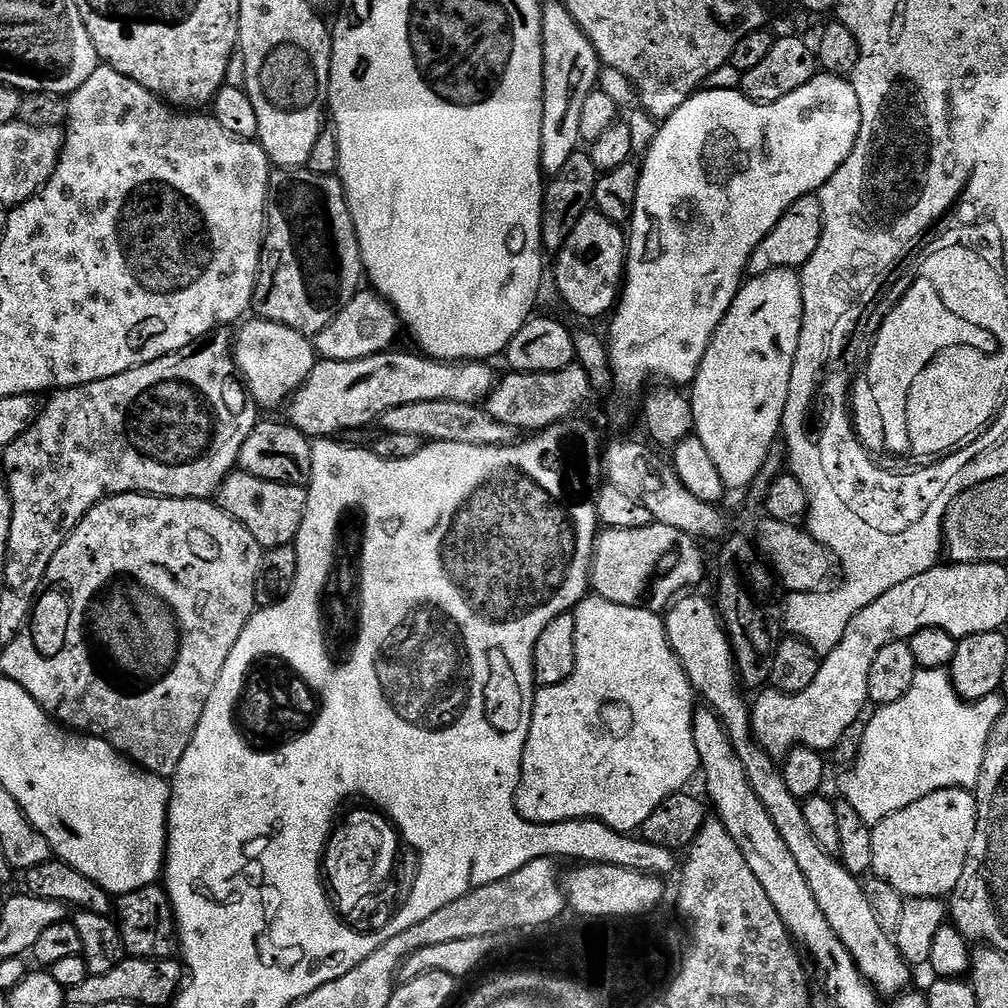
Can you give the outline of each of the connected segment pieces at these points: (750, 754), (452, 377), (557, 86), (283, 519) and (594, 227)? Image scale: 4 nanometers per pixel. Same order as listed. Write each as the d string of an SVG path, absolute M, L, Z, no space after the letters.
M696 594L681 595L663 617L664 633L668 645L678 658L683 679L692 683L691 691L696 691L708 703L705 705L710 711L720 719L732 740L733 750L745 771L748 784L768 811L774 826L778 828L778 834L782 834L782 842L786 842L794 862L798 862L798 870L802 870L802 878L806 878L806 886L810 886L814 902L822 914L826 914L830 930L834 930L842 946L846 946L861 975L881 997L895 998L901 992L909 991L911 984L908 983L912 980L913 969L902 958L895 939L882 930L882 926L878 926L878 918L874 918L874 910L866 898L863 883L851 876L833 853L818 846L814 834L810 834L810 826L806 826L806 814L801 801L795 800L790 790L786 790L786 782L777 761L753 736L752 709L749 701L744 701L740 694L742 690L738 685L736 664L732 661L732 647L720 623L720 613L709 597L707 600L704 596L692 595Z
M389 350L377 356L367 356L361 360L325 360L321 359L310 374L310 378L297 390L287 405L287 419L299 432L309 438L332 438L335 432L348 432L351 428L360 428L363 424L377 421L380 416L410 402L462 402L479 405L485 401L495 388L497 373L492 373L492 364L488 362L445 362L433 360L423 354L396 352Z
M545 3L542 14L542 38L544 39L544 117L542 118L542 154L540 155L540 167L545 173L554 174L570 162L570 158L581 147L580 119L582 118L582 106L588 95L597 91L602 67L598 54L586 38L586 34L574 22L574 18L566 11L563 3Z
M239 470L231 472L218 489L218 503L222 511L242 522L242 526L246 526L246 530L254 534L260 547L265 550L286 546L295 541L302 526L302 518L306 514L307 501L307 487L266 482L262 478L254 478L254 474L246 474Z
M589 210L578 218L578 226L570 230L570 238L555 253L556 288L564 304L584 320L607 317L615 309L624 276L624 257L628 252L626 232L606 214Z

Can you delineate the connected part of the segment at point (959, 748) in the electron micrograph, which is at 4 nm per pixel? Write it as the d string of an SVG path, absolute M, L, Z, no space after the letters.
M922 668L917 670L914 674L914 686L910 686L910 690L906 690L906 694L902 694L902 698L898 698L898 702L890 702L889 704L877 707L875 709L876 713L874 713L872 717L870 717L871 715L867 717L858 758L855 764L851 765L851 767L843 773L843 776L845 775L843 795L850 802L850 806L854 806L854 810L858 810L860 817L862 817L869 826L875 826L878 821L884 820L890 814L894 814L898 810L902 810L906 806L918 802L918 798L926 798L926 794L934 794L938 790L946 790L947 788L975 789L978 778L982 774L980 758L986 754L986 746L990 742L990 734L994 730L994 726L1006 712L1002 697L1003 695L997 694L971 702L961 700L960 695L954 690L952 677L948 668Z

